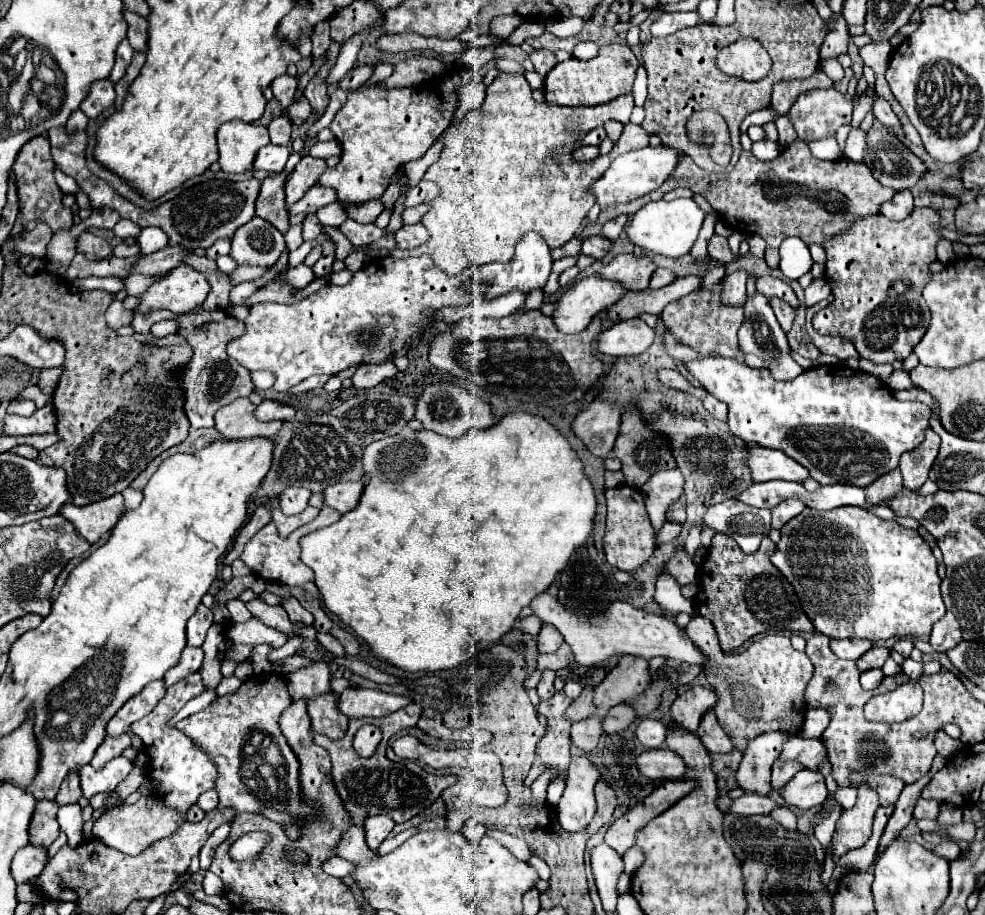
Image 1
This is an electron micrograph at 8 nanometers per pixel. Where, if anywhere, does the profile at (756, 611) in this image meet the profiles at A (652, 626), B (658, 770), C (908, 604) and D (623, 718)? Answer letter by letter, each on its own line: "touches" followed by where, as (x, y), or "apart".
A: apart
B: apart
C: touches (792, 587)
D: apart

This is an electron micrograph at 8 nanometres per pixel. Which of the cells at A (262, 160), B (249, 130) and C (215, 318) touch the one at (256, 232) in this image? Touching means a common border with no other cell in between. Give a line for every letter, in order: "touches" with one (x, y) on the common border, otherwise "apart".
A: apart
B: apart
C: apart

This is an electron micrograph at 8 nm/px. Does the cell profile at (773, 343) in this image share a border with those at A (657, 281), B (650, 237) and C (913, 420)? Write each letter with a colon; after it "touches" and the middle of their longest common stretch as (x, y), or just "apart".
A: apart
B: apart
C: touches (781, 380)

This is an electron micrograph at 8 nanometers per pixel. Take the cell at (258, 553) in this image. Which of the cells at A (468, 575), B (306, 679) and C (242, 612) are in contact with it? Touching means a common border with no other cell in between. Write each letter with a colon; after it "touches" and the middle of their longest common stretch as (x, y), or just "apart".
A: touches (308, 534)
B: apart
C: apart

